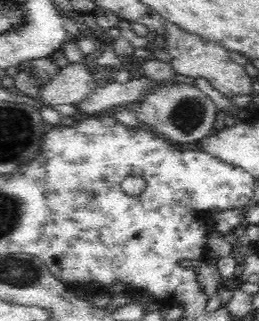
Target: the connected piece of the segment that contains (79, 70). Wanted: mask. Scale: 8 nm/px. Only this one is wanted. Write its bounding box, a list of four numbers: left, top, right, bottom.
[38,61,99,106]

